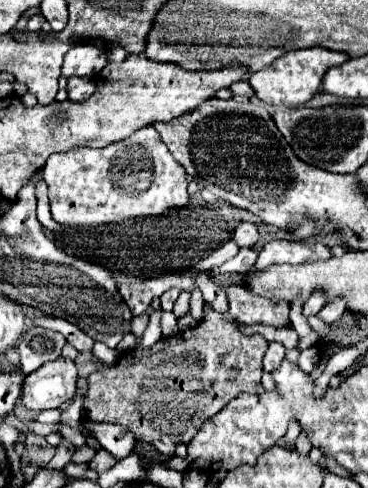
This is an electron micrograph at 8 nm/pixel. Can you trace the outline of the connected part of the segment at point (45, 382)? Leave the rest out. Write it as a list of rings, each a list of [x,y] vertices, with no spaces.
[[[59,357],[59,361],[51,361],[25,377],[21,403],[33,411],[59,409],[75,397],[75,391],[77,391],[75,363],[67,357]]]

